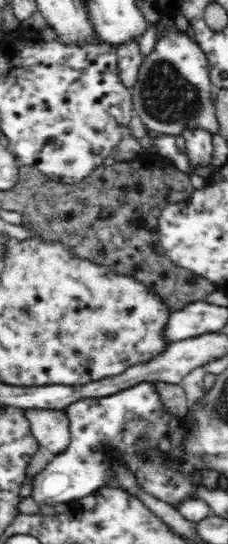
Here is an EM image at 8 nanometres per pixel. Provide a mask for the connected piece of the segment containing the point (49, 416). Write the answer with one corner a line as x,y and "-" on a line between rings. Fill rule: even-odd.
29,408
23,413
30,421
32,434
39,446
44,446
55,456
64,452
71,440
68,415
63,409

